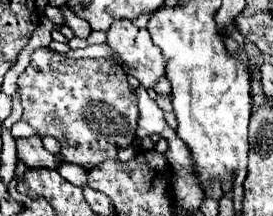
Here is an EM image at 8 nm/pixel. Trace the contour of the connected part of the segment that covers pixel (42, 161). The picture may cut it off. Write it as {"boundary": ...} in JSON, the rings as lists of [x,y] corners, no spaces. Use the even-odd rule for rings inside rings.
{"boundary":[[[38,135],[28,137],[28,139],[16,139],[16,149],[18,149],[18,157],[24,159],[26,165],[34,169],[40,169],[40,167],[58,169],[64,163],[64,157],[60,153],[52,155],[44,149],[42,139]]]}

